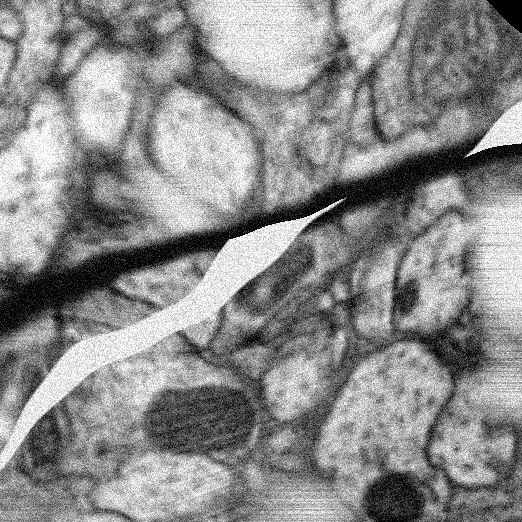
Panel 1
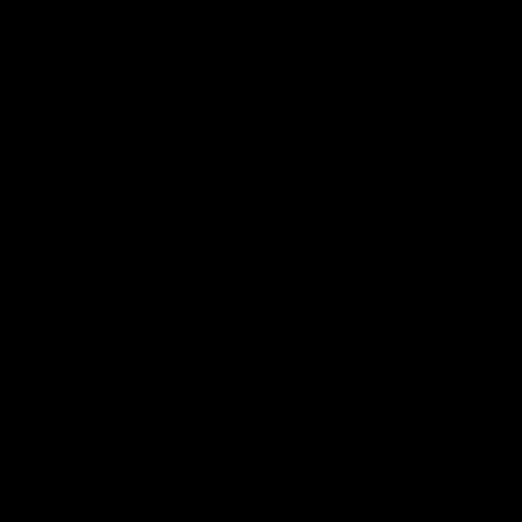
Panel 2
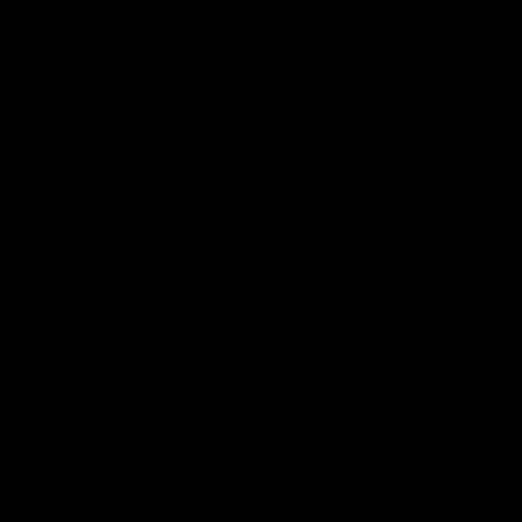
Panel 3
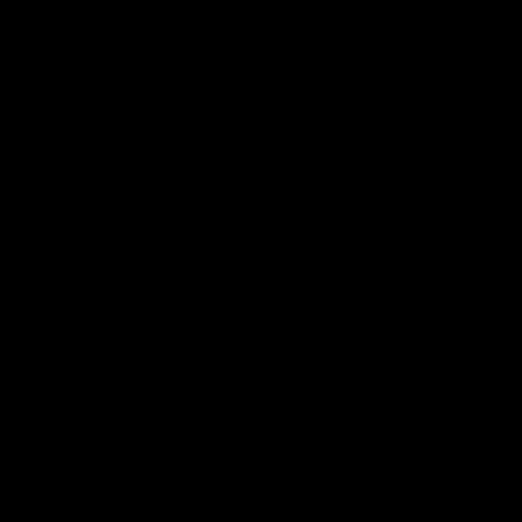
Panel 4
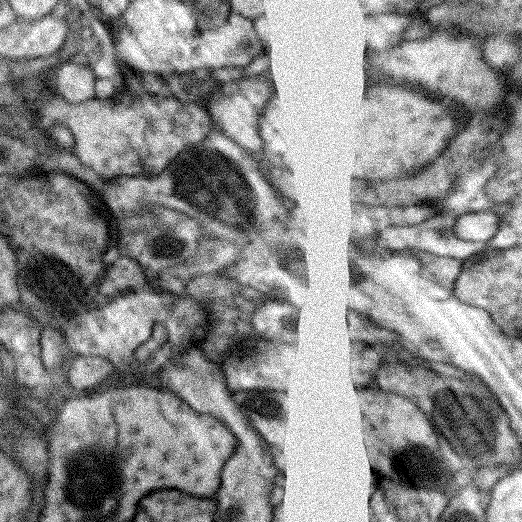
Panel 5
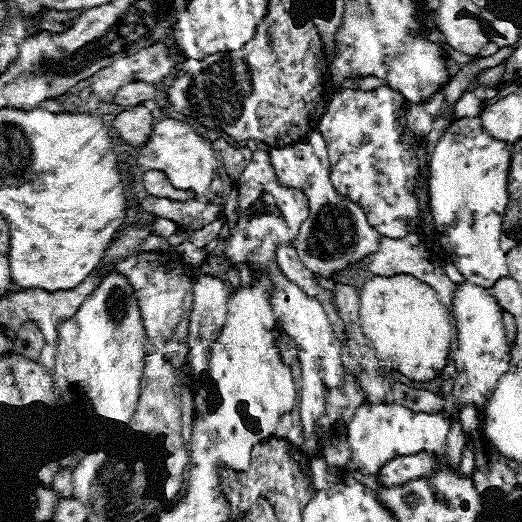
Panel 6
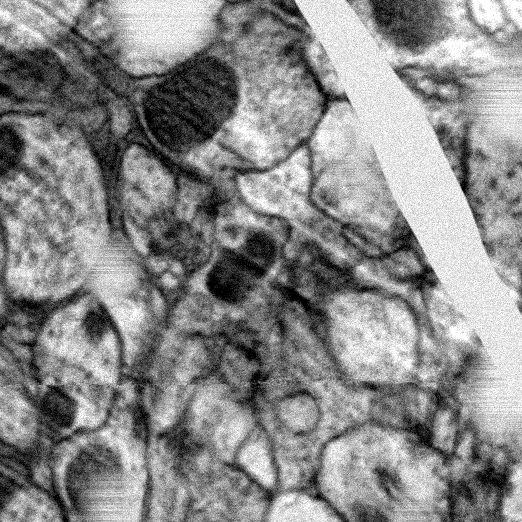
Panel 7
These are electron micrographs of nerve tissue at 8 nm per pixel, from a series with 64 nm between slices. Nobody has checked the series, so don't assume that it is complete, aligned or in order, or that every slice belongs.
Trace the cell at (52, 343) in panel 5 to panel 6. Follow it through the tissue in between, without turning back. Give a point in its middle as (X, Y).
(136, 93)

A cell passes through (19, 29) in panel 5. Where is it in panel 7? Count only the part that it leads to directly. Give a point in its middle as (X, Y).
(485, 10)

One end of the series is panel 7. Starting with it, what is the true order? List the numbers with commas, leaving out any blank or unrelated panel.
7, 1, 6, 5

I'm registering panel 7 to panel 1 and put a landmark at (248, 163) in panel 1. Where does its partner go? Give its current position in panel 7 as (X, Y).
(346, 350)

